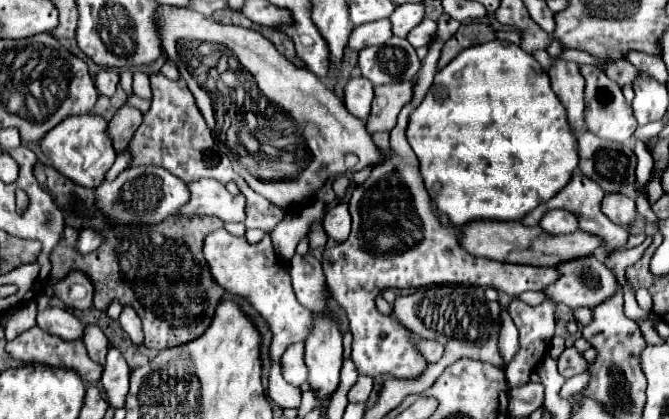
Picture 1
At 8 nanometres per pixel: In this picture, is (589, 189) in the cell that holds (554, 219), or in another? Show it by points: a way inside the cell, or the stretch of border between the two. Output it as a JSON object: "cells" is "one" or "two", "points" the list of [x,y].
{"cells":"two","points":[[539,225],[541,218],[549,210],[563,209],[572,212],[577,217],[578,229]]}

